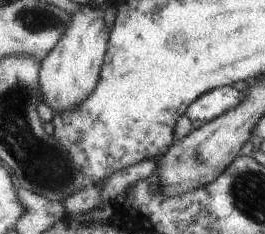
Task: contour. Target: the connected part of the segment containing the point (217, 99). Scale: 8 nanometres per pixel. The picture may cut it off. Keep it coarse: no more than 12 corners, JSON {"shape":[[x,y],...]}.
{"shape":[[225,85],[198,98],[186,112],[205,124],[238,108],[246,92]]}

